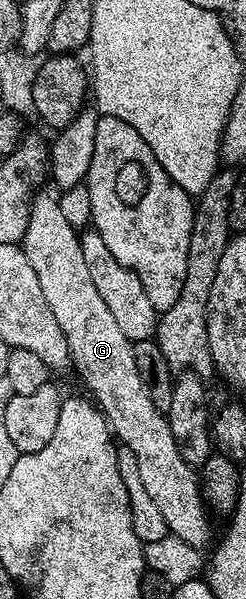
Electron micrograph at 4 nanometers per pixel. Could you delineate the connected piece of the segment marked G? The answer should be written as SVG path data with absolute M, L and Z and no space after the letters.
M44 194L32 203L32 215L26 224L26 236L22 249L30 268L38 275L38 285L42 288L42 296L46 296L46 304L50 304L50 312L54 312L54 320L58 320L58 328L66 336L66 344L70 348L71 365L76 366L84 386L89 390L91 401L100 407L104 418L120 446L130 448L134 452L134 460L138 460L138 472L142 475L142 484L146 493L154 500L154 504L166 519L168 532L178 540L186 540L191 546L207 547L212 538L212 518L210 507L202 493L202 482L197 471L190 463L182 460L182 452L178 452L178 444L174 440L174 432L170 432L168 415L165 411L154 408L154 400L150 400L150 392L146 392L146 384L142 384L142 376L138 376L138 364L134 364L134 348L130 339L122 332L122 328L114 321L110 308L102 301L102 296L95 286L90 271L86 268L86 259L82 256L80 234L77 227L72 226L62 213L59 197Z

